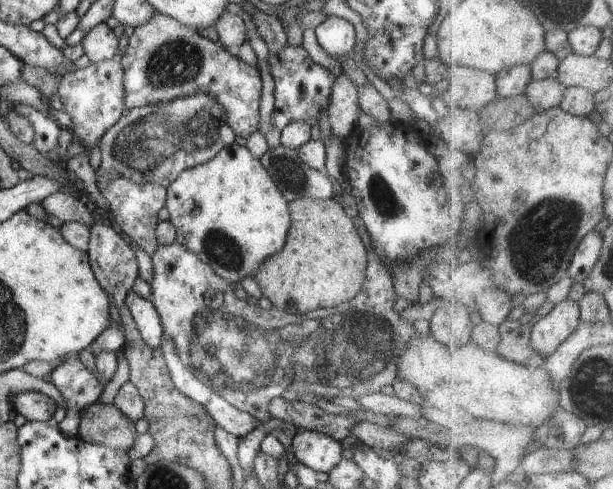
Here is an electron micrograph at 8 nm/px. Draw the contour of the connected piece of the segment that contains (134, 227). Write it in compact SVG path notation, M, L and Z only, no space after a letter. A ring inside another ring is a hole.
M97 177L96 185L104 199L110 203L109 222L112 223L126 238L135 246L143 249L150 256L156 251L157 242L155 231L160 221L158 211L165 206L167 188L158 184L137 184L125 177L108 179L108 177Z

